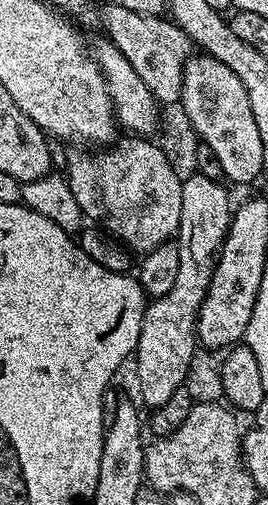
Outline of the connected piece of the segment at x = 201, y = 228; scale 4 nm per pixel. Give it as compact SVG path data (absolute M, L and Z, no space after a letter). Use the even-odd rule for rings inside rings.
M192 174L183 180L181 222L177 233L181 263L177 278L173 281L169 294L156 296L148 303L141 322L139 341L133 353L135 376L139 379L138 399L143 399L151 410L160 408L173 394L173 390L187 384L187 373L192 371L195 362L195 323L199 317L201 302L205 302L207 297L223 239L231 225L233 203L231 204L222 186L220 181L198 174Z

